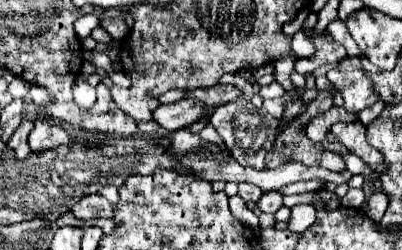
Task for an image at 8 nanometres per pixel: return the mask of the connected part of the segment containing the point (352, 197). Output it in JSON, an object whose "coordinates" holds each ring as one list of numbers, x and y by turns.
{"coordinates":[[350,188,348,194,342,198,342,206,348,206,348,208,360,208,364,202,364,192,362,190,356,190,356,188]]}

